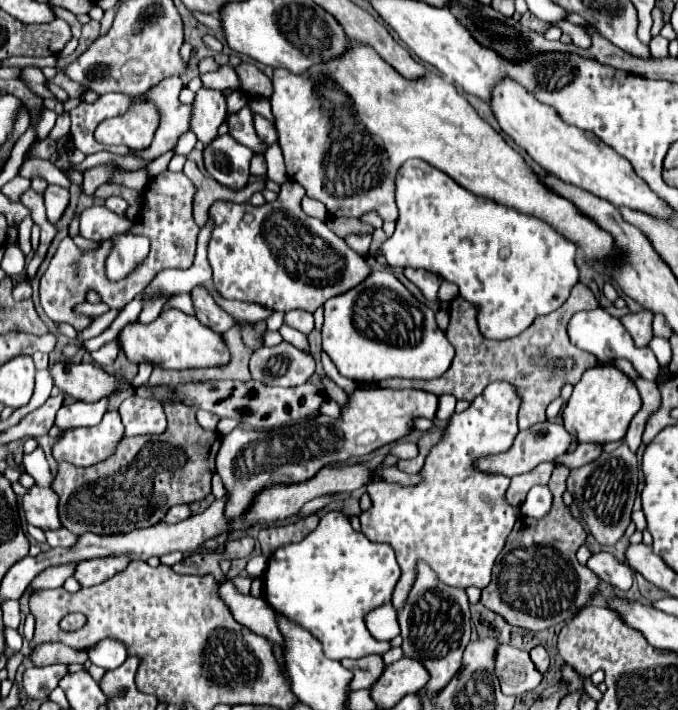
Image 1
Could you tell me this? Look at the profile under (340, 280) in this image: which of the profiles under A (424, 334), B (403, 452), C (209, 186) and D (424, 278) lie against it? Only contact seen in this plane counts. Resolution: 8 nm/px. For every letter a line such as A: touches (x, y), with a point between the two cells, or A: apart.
A: touches (351, 287)
B: apart
C: touches (225, 200)
D: apart

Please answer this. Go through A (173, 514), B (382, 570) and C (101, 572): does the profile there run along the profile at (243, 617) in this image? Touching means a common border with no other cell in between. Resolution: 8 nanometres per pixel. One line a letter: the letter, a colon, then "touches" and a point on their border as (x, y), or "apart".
A: apart
B: touches (268, 604)
C: apart

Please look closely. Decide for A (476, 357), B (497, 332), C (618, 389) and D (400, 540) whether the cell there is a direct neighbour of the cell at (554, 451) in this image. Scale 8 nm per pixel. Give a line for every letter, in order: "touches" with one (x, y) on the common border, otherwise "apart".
A: touches (532, 424)
B: apart
C: touches (570, 433)
D: touches (496, 454)

